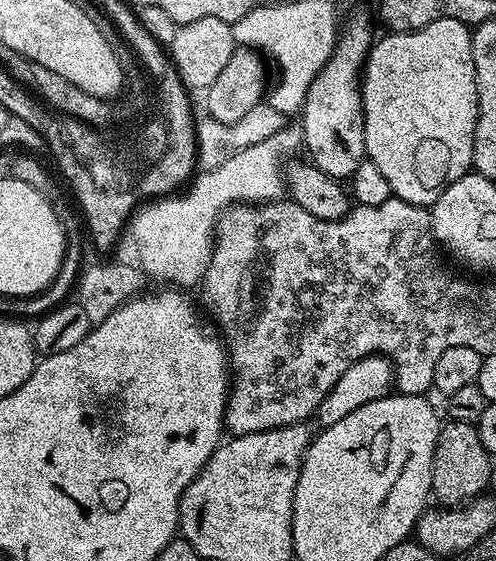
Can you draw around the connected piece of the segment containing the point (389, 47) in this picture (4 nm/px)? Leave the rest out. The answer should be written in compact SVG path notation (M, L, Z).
M442 18L430 22L413 32L392 32L375 41L372 51L368 53L368 61L364 64L362 79L360 81L360 97L364 107L364 151L367 159L374 166L378 166L378 174L390 182L392 196L398 200L405 200L419 206L431 206L436 199L444 193L444 187L452 184L458 178L468 175L473 167L472 143L476 133L478 122L478 110L480 109L480 91L476 89L476 67L474 66L474 54L472 53L472 32L469 25L454 18Z

